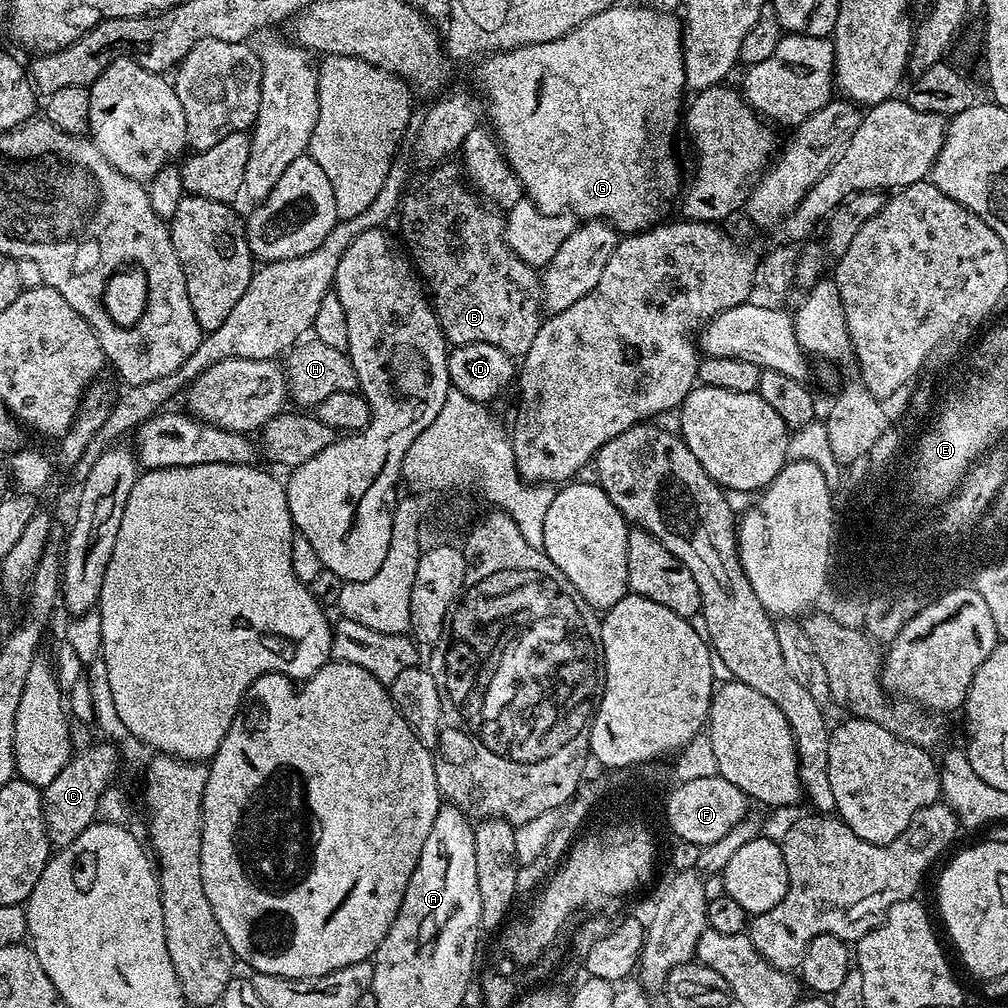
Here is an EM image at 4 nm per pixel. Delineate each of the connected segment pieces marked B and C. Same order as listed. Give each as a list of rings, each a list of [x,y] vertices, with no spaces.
[[[444,166],[437,167],[435,170],[429,172],[432,173],[429,174],[428,180],[422,181],[420,188],[414,190],[412,188],[400,201],[398,221],[400,220],[400,232],[404,235],[405,241],[403,240],[403,243],[406,245],[407,255],[414,265],[419,279],[423,281],[427,291],[430,293],[430,303],[438,318],[438,322],[440,323],[440,329],[444,331],[444,339],[452,346],[470,343],[488,343],[490,346],[500,348],[513,358],[523,358],[530,350],[530,346],[534,342],[534,338],[538,334],[538,330],[542,323],[541,273],[537,271],[537,269],[529,266],[526,262],[519,260],[519,258],[510,251],[508,245],[505,244],[504,216],[501,215],[499,211],[485,206],[482,203],[481,197],[477,195],[471,187],[465,186],[462,183],[459,175],[456,177],[454,173],[447,172],[447,170],[444,169]]]
[[[93,743],[91,746],[79,751],[76,755],[73,755],[61,773],[49,785],[42,788],[44,825],[48,831],[49,845],[53,849],[59,850],[70,846],[70,842],[74,842],[74,838],[78,838],[78,834],[82,834],[82,830],[89,828],[97,819],[100,811],[100,797],[109,791],[110,785],[113,783],[111,780],[116,776],[116,763],[120,760],[119,754],[116,753],[118,748],[115,743],[101,743]]]

